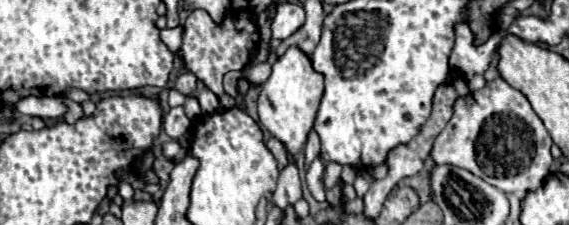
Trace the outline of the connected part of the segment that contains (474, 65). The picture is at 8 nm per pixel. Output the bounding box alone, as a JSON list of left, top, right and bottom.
[449,20,501,80]

